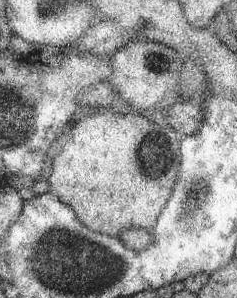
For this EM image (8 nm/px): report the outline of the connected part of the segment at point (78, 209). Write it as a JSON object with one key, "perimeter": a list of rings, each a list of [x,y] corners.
{"perimeter":[[[113,109],[105,115],[93,115],[79,116],[78,122],[69,126],[67,130],[60,136],[61,139],[56,142],[55,149],[53,150],[53,163],[51,165],[51,174],[47,180],[49,184],[49,193],[54,197],[57,197],[58,201],[61,201],[64,205],[67,205],[71,209],[71,212],[75,215],[75,219],[93,232],[107,235],[111,238],[116,238],[121,231],[125,229],[139,229],[144,228],[148,230],[153,228],[161,209],[165,207],[169,195],[177,181],[177,169],[179,169],[179,141],[182,140],[183,136],[175,133],[168,125],[156,125],[145,118],[145,114],[142,115],[131,115],[121,109]]]}

